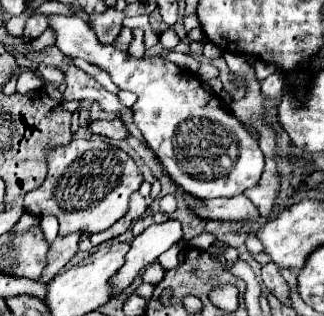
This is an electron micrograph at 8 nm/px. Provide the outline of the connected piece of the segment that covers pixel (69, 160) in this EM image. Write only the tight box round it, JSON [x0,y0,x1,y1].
[24,139,142,235]

